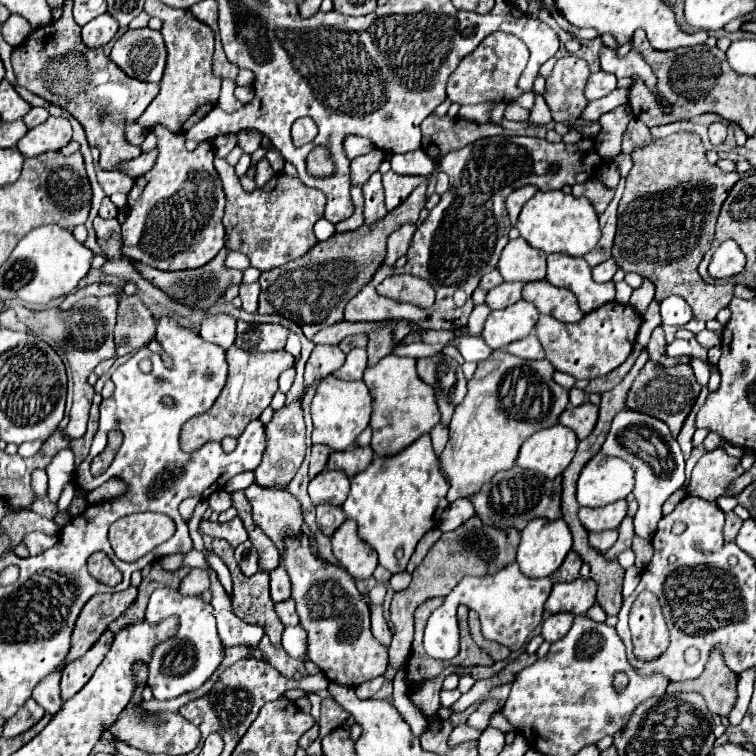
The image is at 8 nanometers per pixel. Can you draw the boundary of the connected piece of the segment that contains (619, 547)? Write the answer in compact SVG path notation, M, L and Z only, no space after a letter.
M626 516L618 528L618 533L619 535L616 544L604 553L604 557L608 560L615 560L619 554L624 552L624 550L630 550L634 537L633 518Z

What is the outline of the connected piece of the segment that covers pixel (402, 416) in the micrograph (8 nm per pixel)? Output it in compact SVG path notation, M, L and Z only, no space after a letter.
M384 356L376 366L364 370L364 384L368 386L374 398L372 412L372 450L378 456L394 456L418 440L422 434L430 432L432 426L440 422L440 412L436 406L436 398L432 394L432 386L428 386L416 374L414 358L400 356Z

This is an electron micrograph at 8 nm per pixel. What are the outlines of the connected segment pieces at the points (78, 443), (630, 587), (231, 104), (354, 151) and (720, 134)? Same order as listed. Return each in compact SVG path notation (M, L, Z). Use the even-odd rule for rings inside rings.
M92 404L92 408L90 408L90 422L88 422L86 434L84 434L82 438L72 440L72 444L70 444L70 448L72 448L74 454L76 454L76 466L82 464L82 460L88 456L90 442L92 442L92 438L94 438L94 434L96 434L96 428L98 428L98 406Z
M635 565L628 568L625 571L623 587L622 587L622 596L623 598L627 598L632 594L632 592L637 587L641 578L641 569L636 567Z
M222 80L222 90L220 90L218 106L224 112L236 112L242 106L242 102L236 100L236 96L234 96L234 88L236 88L236 84L232 80Z
M346 136L344 138L344 150L346 150L346 156L350 160L370 152L372 148L374 148L374 144L368 138L362 138L362 136Z
M714 122L714 124L710 124L708 136L710 136L710 142L712 142L712 144L724 142L724 140L726 140L726 124L724 124L724 122Z

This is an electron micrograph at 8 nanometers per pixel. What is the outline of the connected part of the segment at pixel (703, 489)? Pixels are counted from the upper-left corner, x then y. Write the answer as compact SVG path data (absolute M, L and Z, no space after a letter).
M724 448L706 452L692 470L688 482L688 494L700 496L706 500L716 500L724 494L728 484L744 472L740 458L732 458Z

